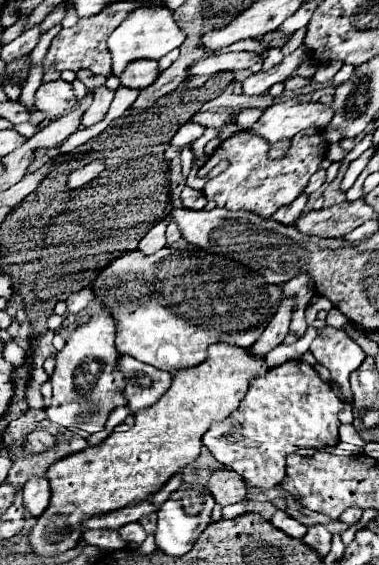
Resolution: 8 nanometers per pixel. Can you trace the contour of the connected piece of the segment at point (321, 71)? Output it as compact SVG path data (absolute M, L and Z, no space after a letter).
M329 63L329 65L323 65L323 67L319 67L317 69L317 73L313 75L313 81L317 81L317 83L327 83L327 81L331 81L333 79L333 75L341 69L341 65L343 63Z

